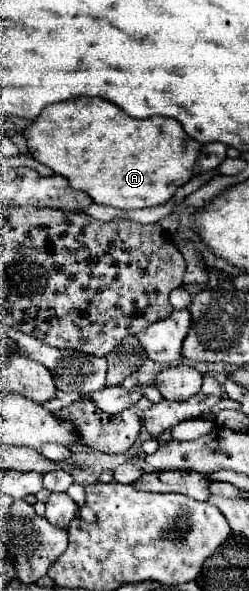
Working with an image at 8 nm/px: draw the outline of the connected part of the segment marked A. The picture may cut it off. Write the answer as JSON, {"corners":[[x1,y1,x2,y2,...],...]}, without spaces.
{"corners":[[79,97,47,105,23,135,27,137,29,155,51,167,55,175,65,177,73,189,87,193,93,203,111,205,125,211,167,203,173,193,193,177,193,167,201,149,197,141,185,135,179,121,167,117,135,119,117,109,117,105,99,97]]}

